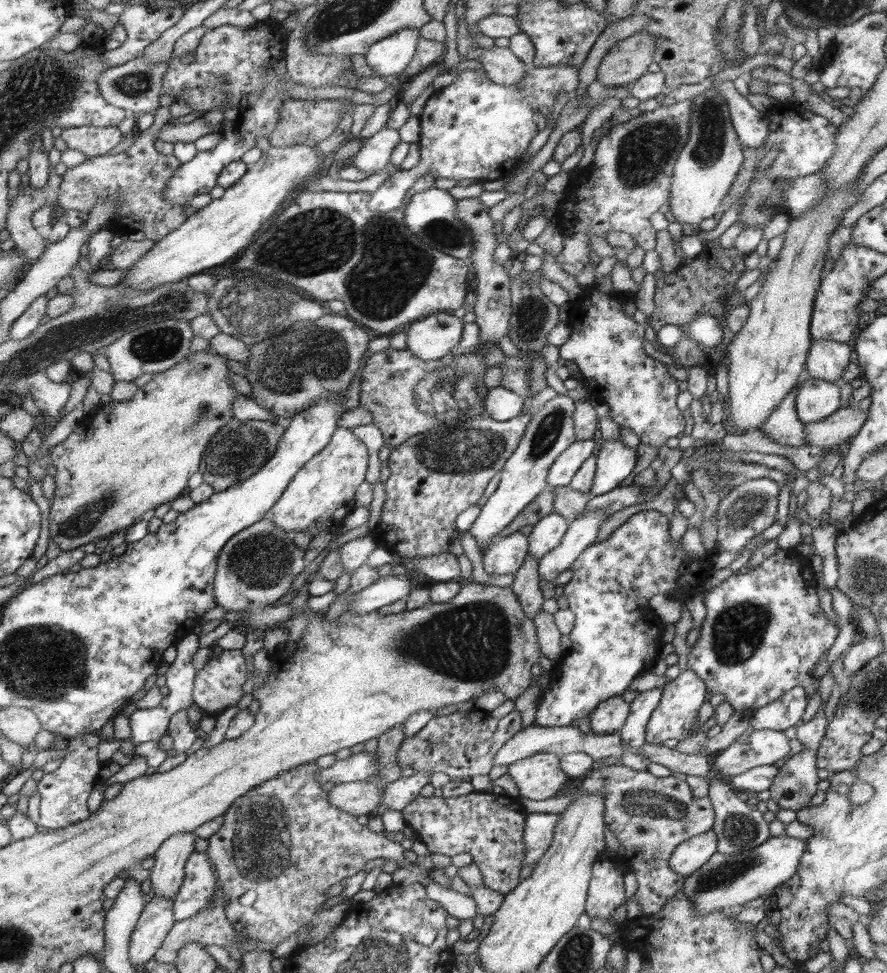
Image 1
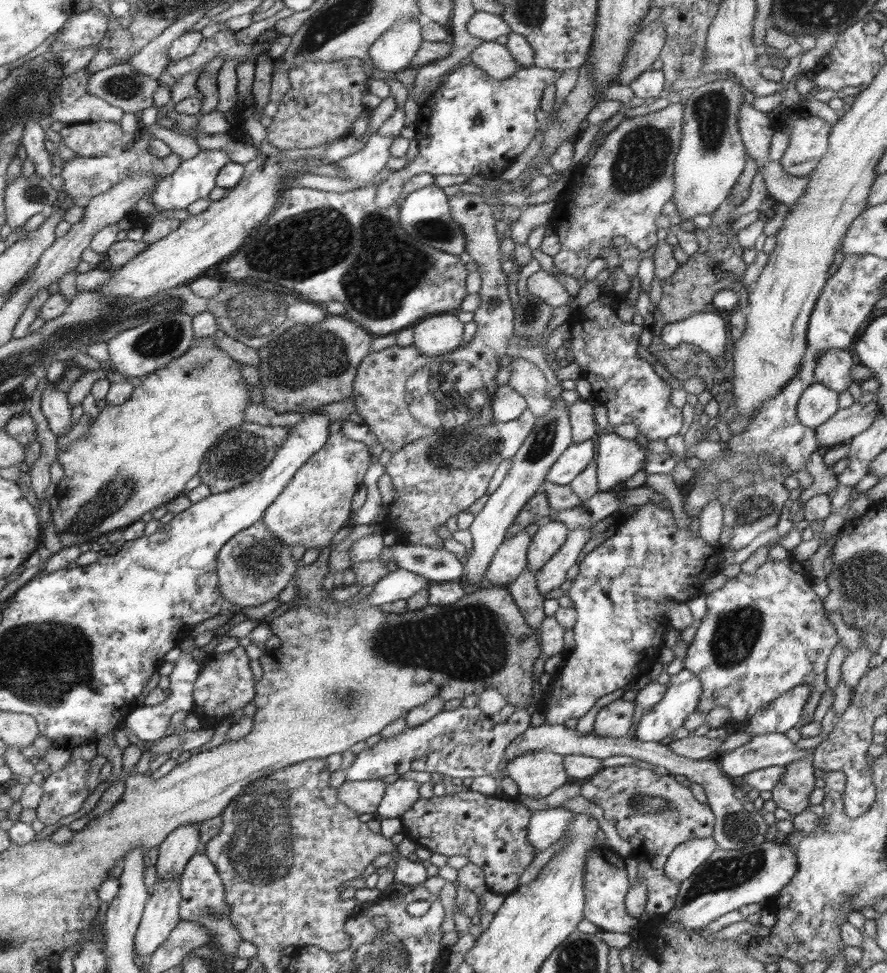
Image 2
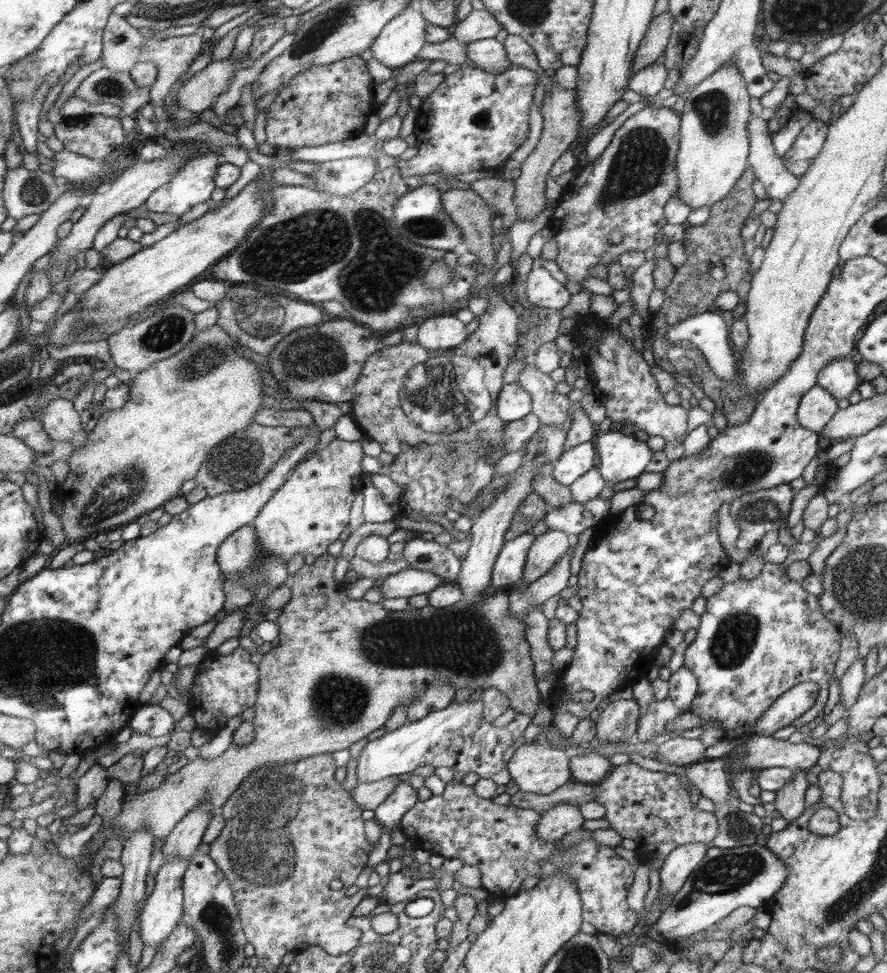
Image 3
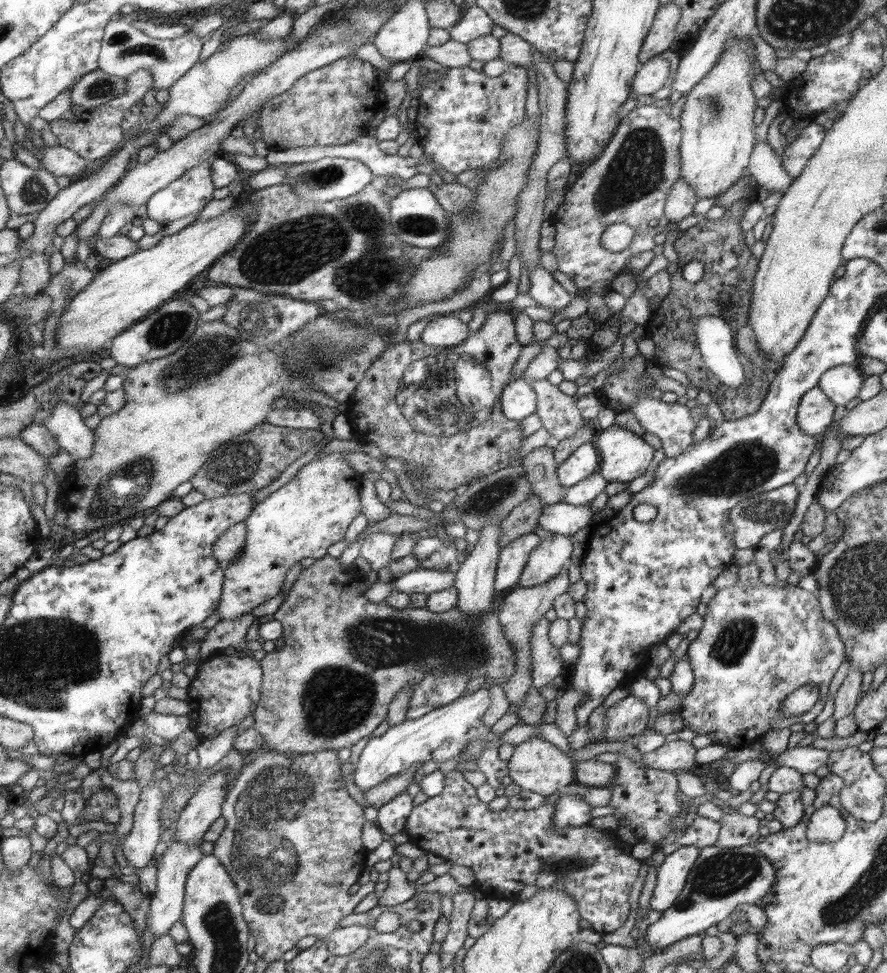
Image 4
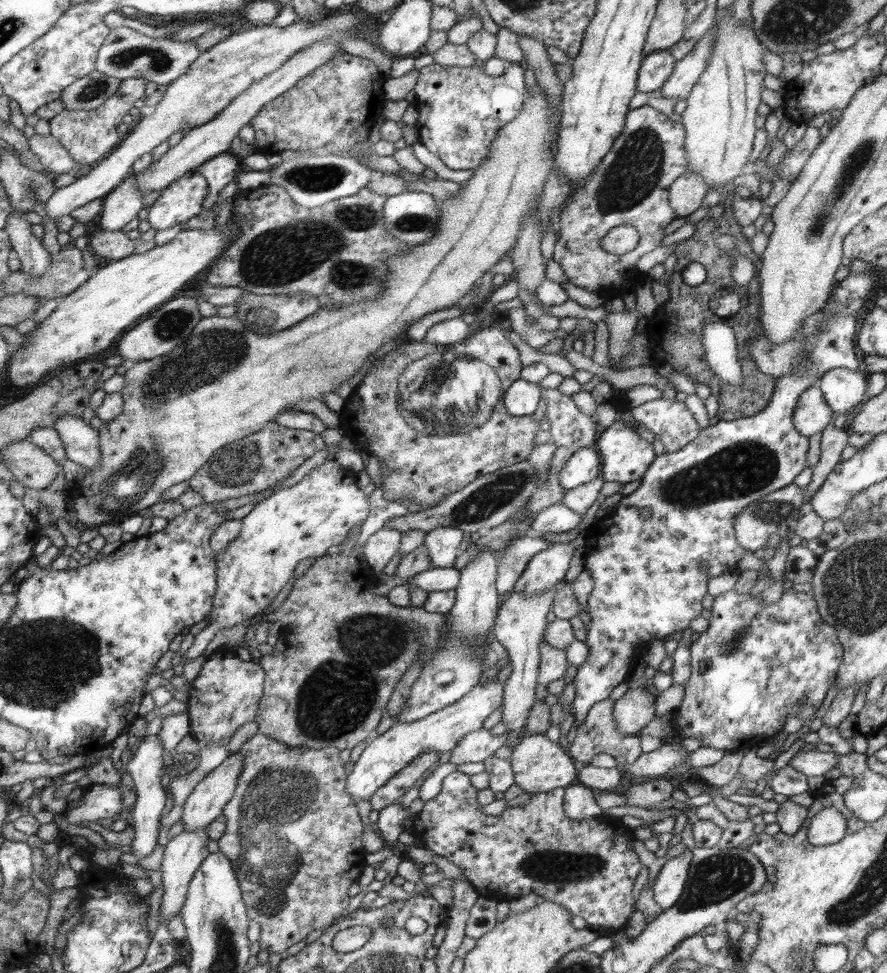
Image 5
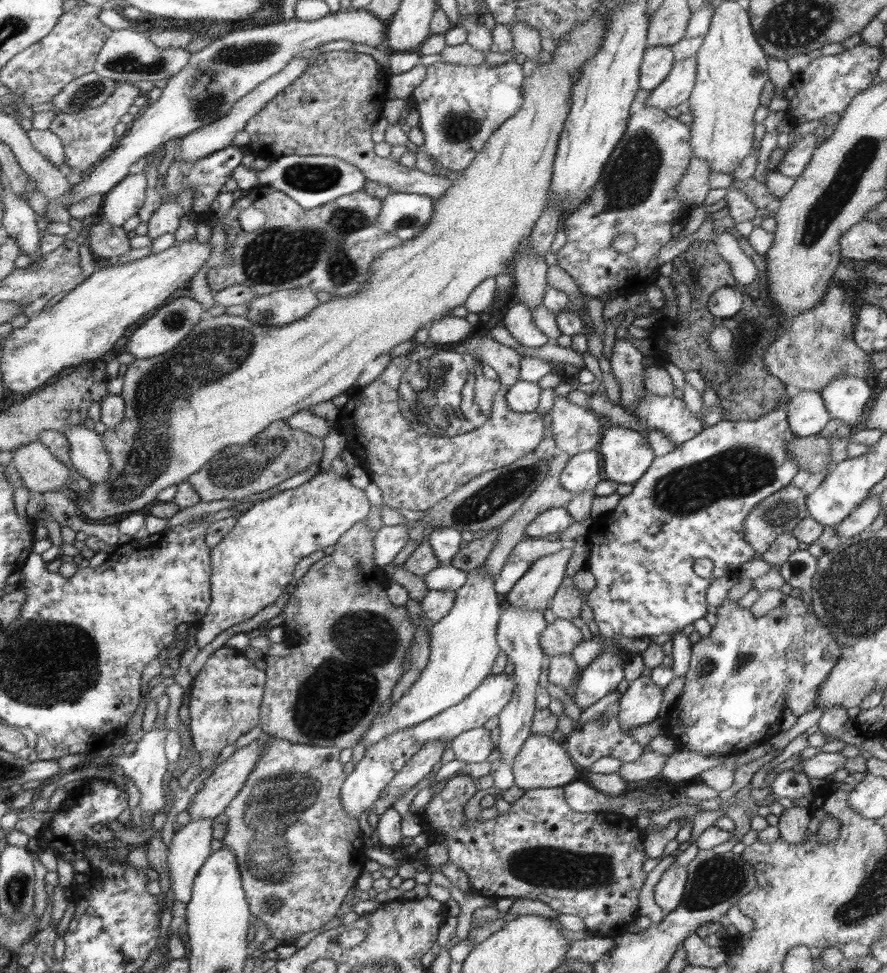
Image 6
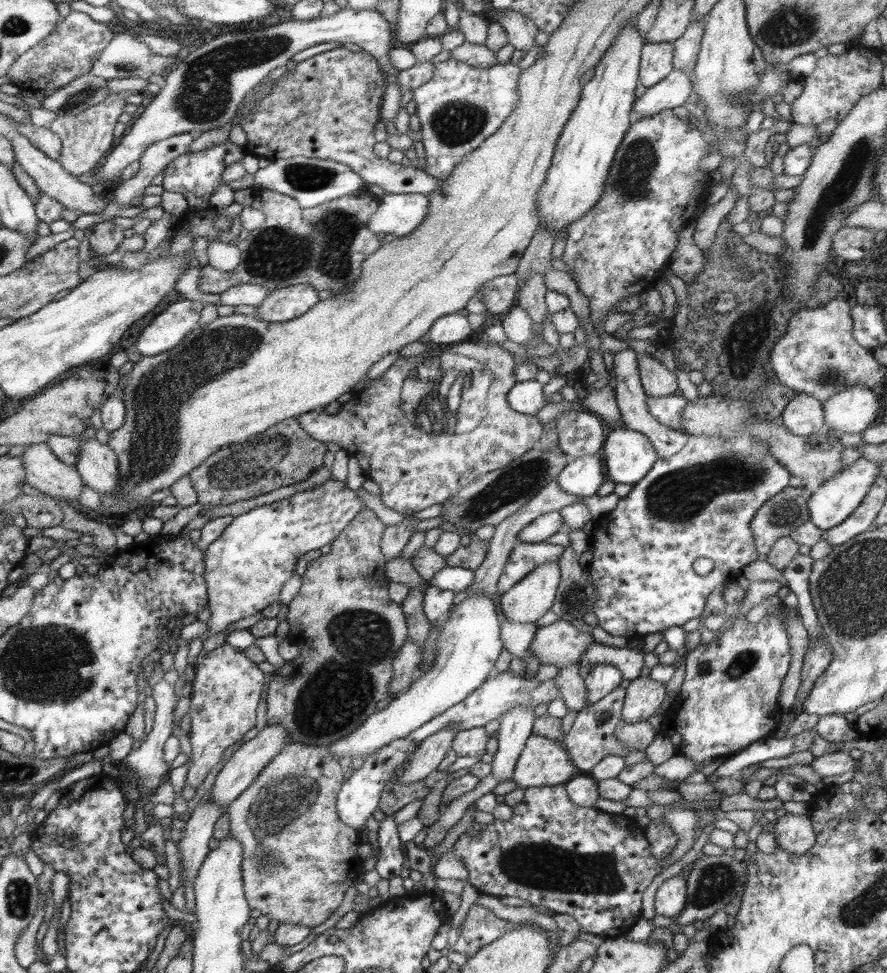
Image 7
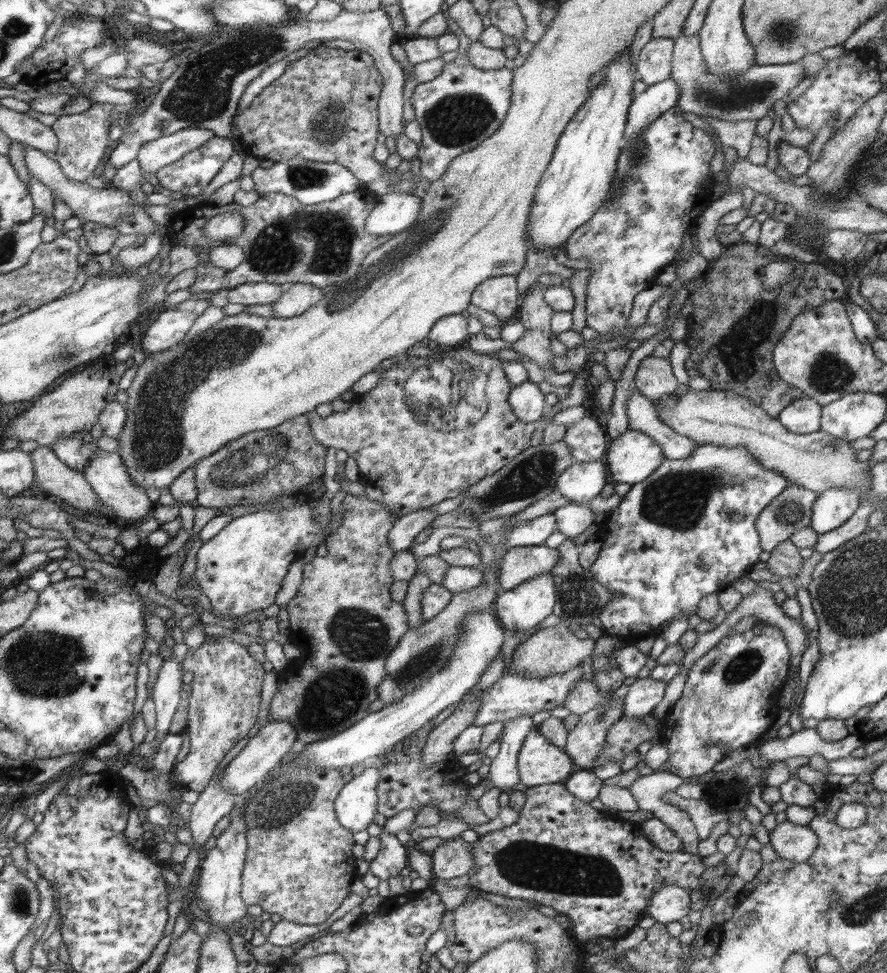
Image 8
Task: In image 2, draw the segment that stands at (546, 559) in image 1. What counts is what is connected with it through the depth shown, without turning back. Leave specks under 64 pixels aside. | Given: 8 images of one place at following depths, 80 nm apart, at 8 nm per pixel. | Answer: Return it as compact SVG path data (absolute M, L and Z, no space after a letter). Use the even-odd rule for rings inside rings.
M581 526L568 531L566 542L558 552L546 561L544 568L536 572L536 587L540 595L560 589L566 582L566 573L574 564L577 564L582 548L590 538L590 526Z

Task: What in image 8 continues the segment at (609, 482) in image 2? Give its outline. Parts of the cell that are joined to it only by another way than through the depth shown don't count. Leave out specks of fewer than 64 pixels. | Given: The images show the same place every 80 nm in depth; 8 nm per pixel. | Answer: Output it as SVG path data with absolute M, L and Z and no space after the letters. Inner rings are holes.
M628 429L616 439L612 438L610 448L607 448L607 453L604 456L604 463L607 466L611 482L626 482L626 484L633 485L646 480L655 470L658 470L664 459L661 446L651 436Z

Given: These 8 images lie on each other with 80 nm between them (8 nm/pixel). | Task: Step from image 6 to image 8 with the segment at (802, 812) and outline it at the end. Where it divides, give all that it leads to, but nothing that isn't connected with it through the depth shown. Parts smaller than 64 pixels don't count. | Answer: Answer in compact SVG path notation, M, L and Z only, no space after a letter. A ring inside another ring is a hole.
M786 820L770 832L770 846L777 855L790 862L806 862L818 847L817 835L810 826Z

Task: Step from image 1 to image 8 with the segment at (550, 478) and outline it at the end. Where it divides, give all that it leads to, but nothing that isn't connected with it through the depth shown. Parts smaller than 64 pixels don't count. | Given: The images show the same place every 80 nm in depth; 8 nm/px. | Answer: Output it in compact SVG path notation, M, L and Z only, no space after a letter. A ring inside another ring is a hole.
M595 460L594 462L575 462L558 477L556 486L561 495L567 498L570 503L588 507L590 500L596 496L599 497L608 482L610 482L610 476L607 466L604 461Z

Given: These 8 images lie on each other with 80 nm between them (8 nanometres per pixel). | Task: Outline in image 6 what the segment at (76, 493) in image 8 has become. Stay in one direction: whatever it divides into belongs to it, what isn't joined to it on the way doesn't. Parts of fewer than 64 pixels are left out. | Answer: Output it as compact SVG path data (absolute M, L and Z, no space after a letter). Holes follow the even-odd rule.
M35 441L26 444L20 448L16 448L14 457L11 460L11 465L20 472L20 476L24 481L25 487L30 490L33 495L40 495L44 492L52 492L53 490L60 490L65 484L69 487L70 482L70 468L69 465L64 464L58 460L40 441Z

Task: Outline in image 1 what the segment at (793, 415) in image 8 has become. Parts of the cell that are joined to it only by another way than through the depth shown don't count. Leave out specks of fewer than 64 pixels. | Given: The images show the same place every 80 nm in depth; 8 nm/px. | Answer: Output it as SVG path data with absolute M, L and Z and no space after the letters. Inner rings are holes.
M806 375L804 383L796 389L795 407L800 422L814 423L840 409L839 385Z

